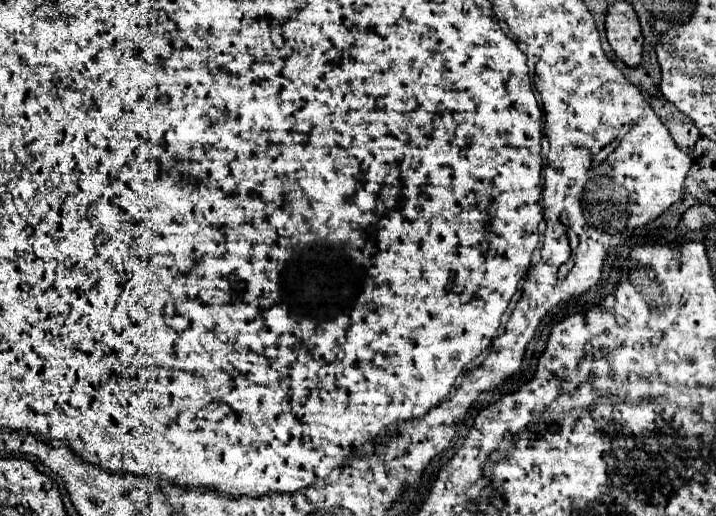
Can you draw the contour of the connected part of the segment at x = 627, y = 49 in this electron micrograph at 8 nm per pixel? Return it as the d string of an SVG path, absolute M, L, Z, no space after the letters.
M626 1L612 3L608 7L604 27L606 27L606 39L614 49L614 53L628 67L638 67L642 61L644 37L632 5Z

